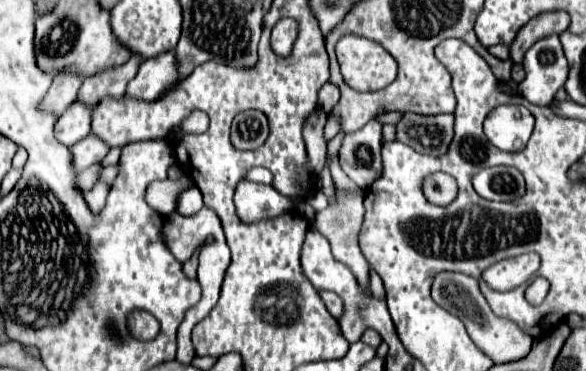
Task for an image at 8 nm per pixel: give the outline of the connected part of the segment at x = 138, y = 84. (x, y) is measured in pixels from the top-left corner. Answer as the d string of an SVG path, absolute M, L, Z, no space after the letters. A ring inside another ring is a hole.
M175 50L163 52L159 56L143 60L137 76L129 82L127 94L141 96L145 100L155 100L167 88L177 84L179 80L179 64Z

